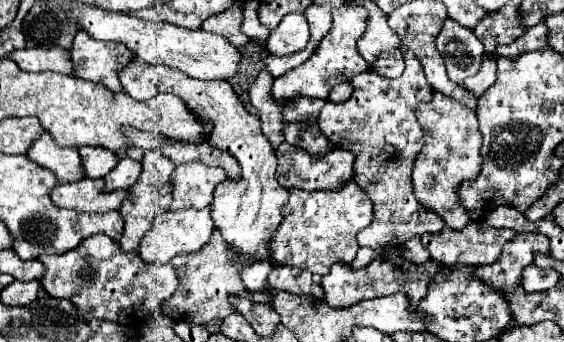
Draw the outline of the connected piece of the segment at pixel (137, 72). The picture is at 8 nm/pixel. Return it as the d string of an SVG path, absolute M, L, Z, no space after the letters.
M134 58L120 72L120 82L126 94L134 100L150 100L160 92L170 92L180 96L190 110L204 122L212 122L214 130L208 136L210 144L232 154L240 168L242 180L232 182L224 180L214 190L212 200L212 220L220 230L226 244L248 260L248 266L240 270L242 282L250 294L268 290L268 274L274 268L274 260L270 254L270 240L276 234L278 226L282 226L282 206L286 204L288 190L276 180L276 154L268 138L260 130L260 120L252 116L242 102L236 98L228 80L198 80L182 74L180 70L170 70L170 66L154 66Z

